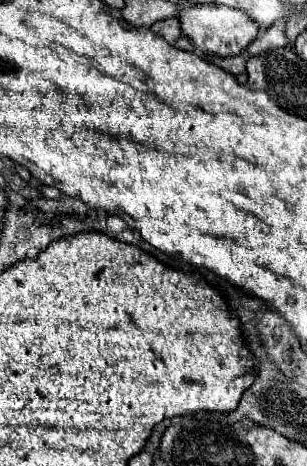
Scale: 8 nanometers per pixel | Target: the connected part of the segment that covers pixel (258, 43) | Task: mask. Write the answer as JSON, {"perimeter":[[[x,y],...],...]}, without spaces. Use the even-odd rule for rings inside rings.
{"perimeter":[[[277,24],[277,28],[269,28],[269,30],[263,30],[261,36],[253,42],[253,46],[247,48],[247,54],[249,58],[255,58],[255,56],[261,56],[263,52],[267,52],[269,48],[279,48],[279,46],[287,46],[287,38],[285,38],[285,26],[283,24]]]}

